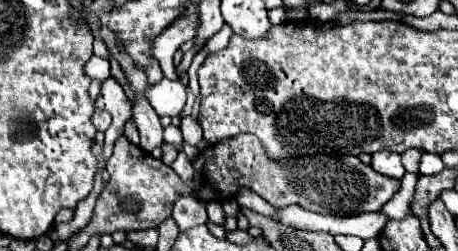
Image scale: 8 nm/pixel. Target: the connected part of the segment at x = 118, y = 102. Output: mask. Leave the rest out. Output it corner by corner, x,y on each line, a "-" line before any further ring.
106,79
102,83
100,95
96,99
96,107
98,109
106,109
108,113
112,113
112,125
106,129
106,137
104,137
104,147
102,147
102,159
108,161
112,155
112,147
114,141
122,135
124,131
124,123
130,119
132,115
132,107
130,101
122,89
122,85
116,79

